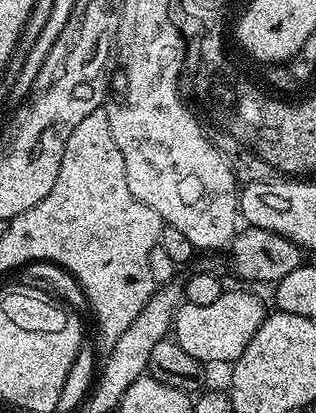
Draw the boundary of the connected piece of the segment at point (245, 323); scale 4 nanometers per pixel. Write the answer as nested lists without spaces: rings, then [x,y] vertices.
[[[235,289],[225,291],[221,299],[208,303],[206,307],[197,307],[186,303],[175,310],[175,323],[173,326],[173,340],[182,349],[189,351],[193,359],[204,363],[210,361],[227,361],[234,363],[245,351],[249,339],[257,335],[265,316],[265,308],[251,293],[242,293]]]

